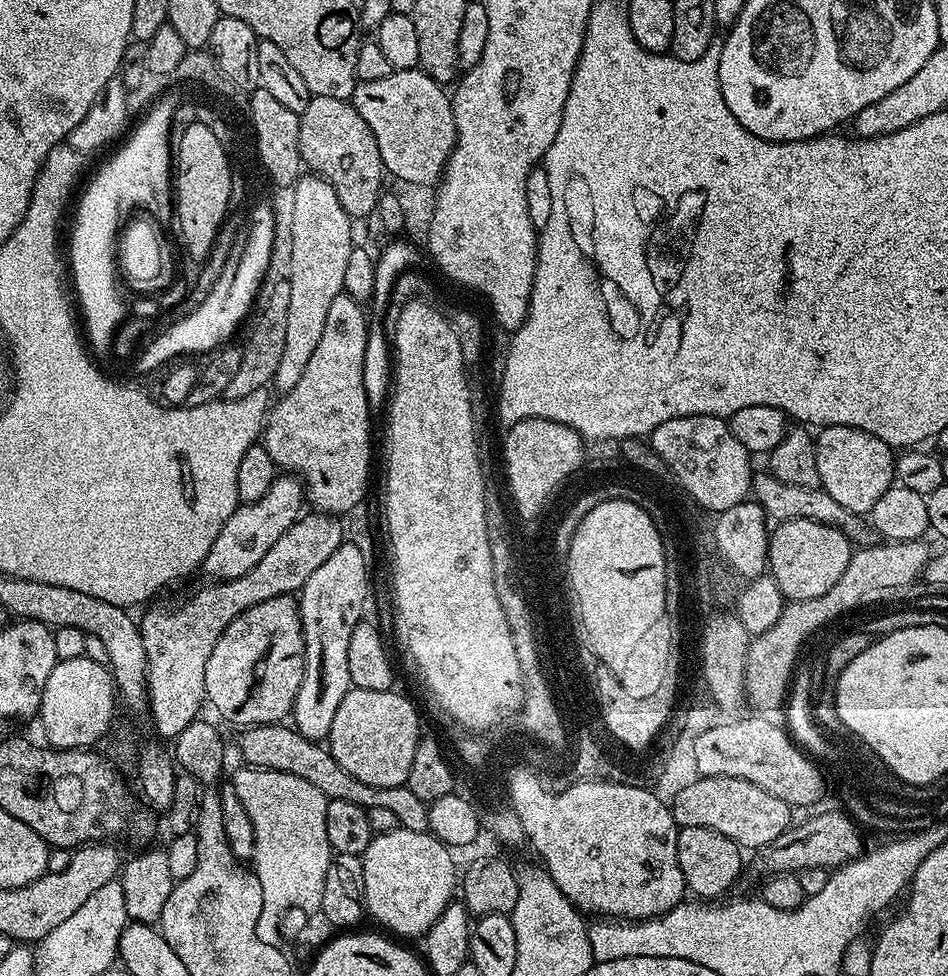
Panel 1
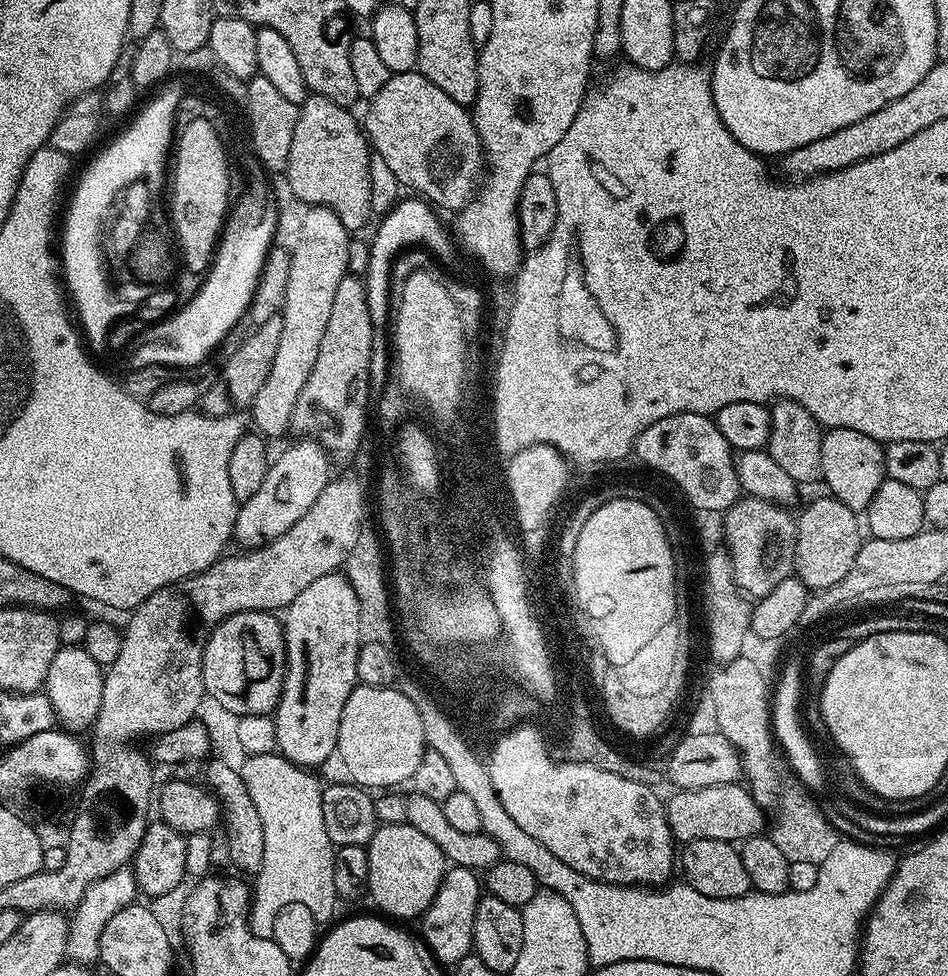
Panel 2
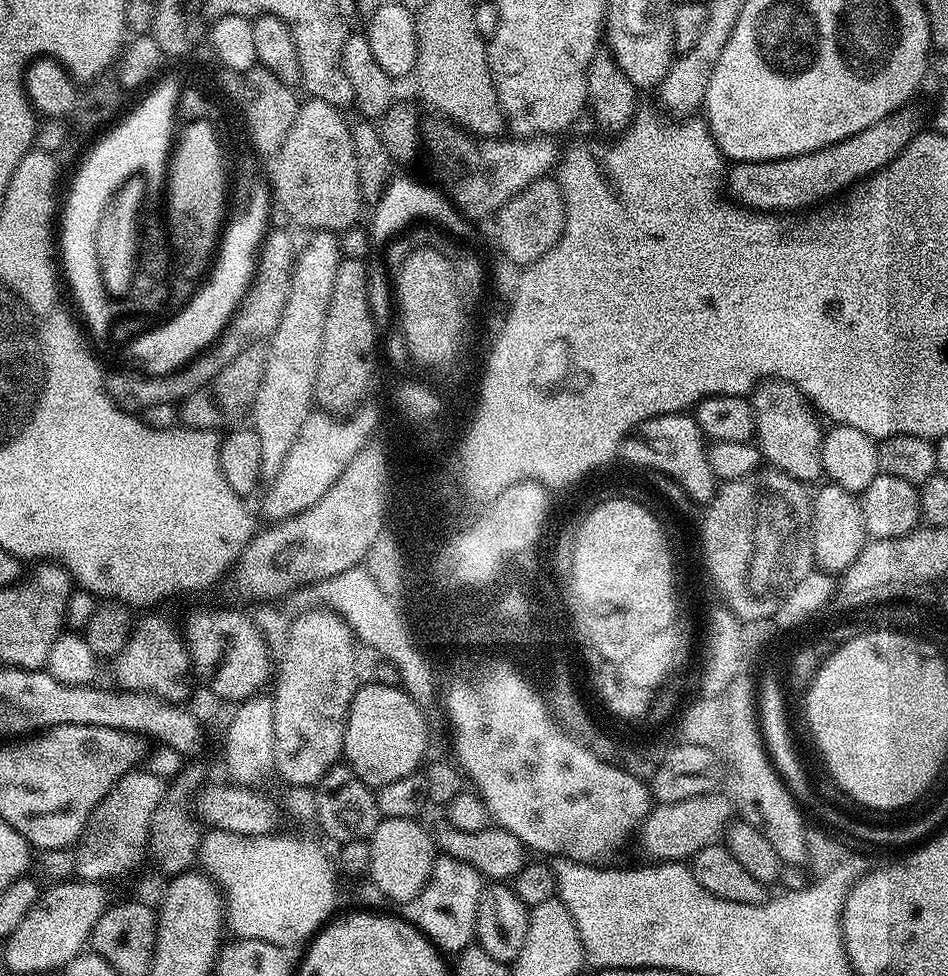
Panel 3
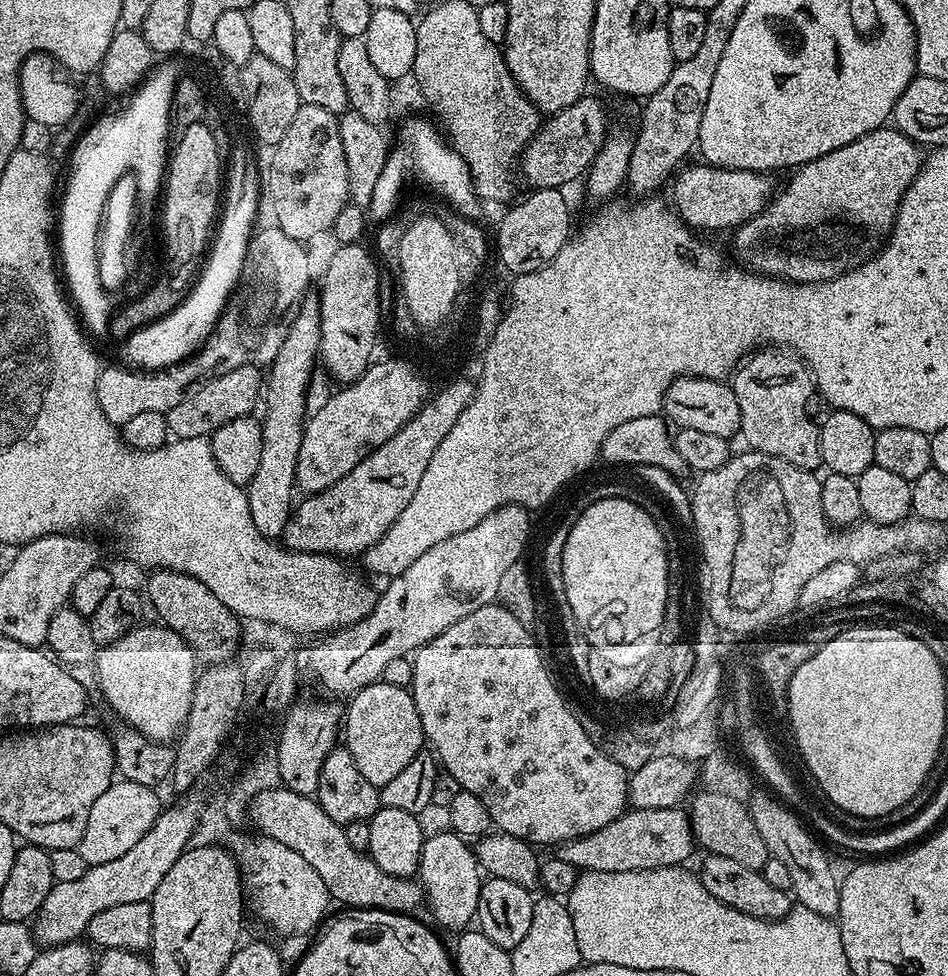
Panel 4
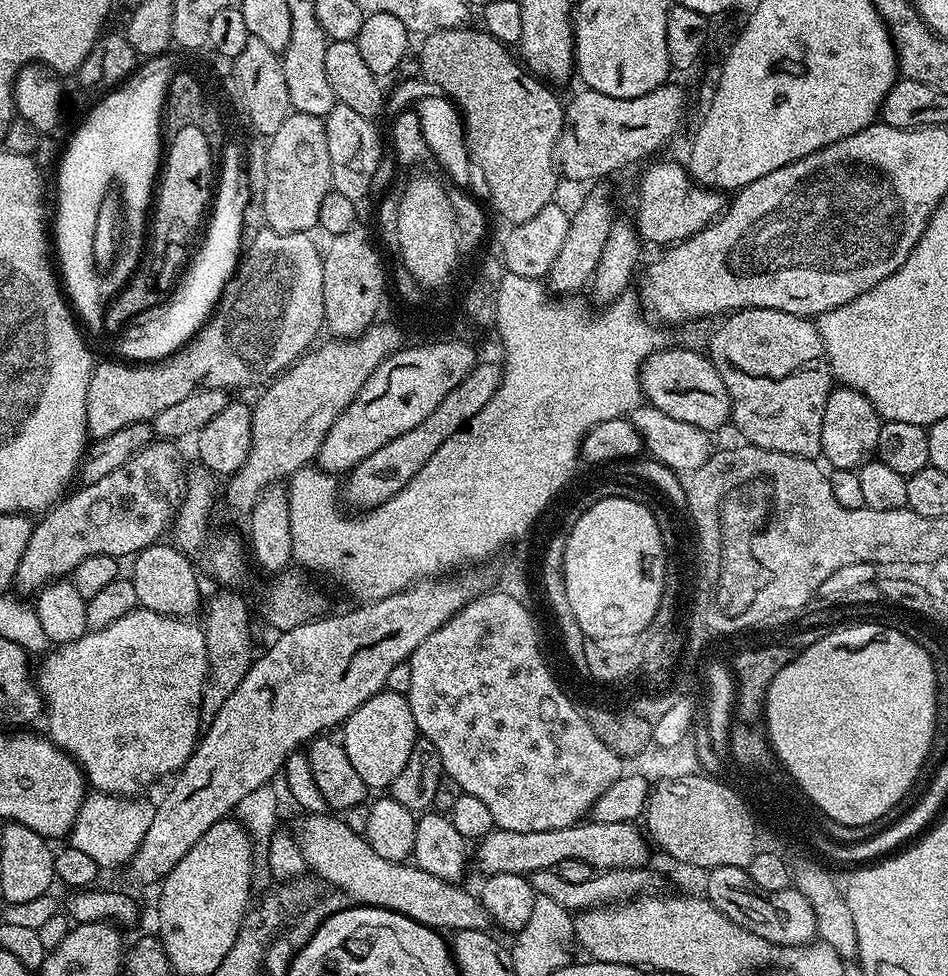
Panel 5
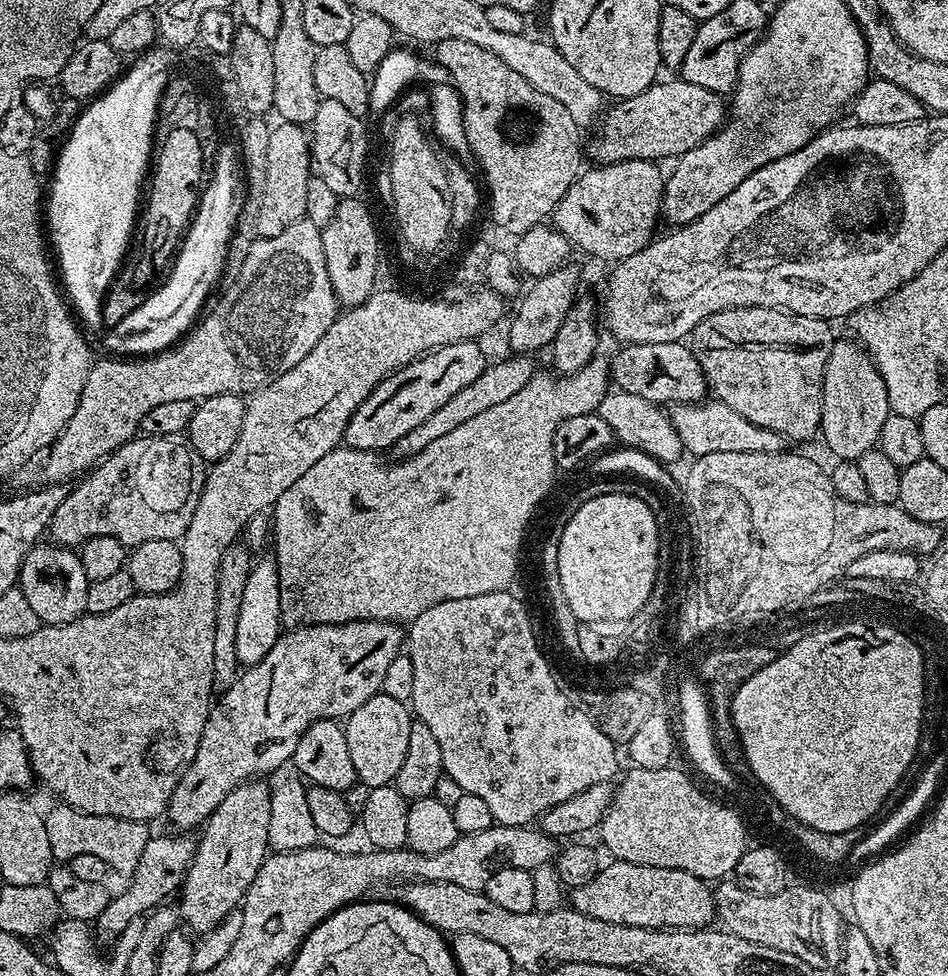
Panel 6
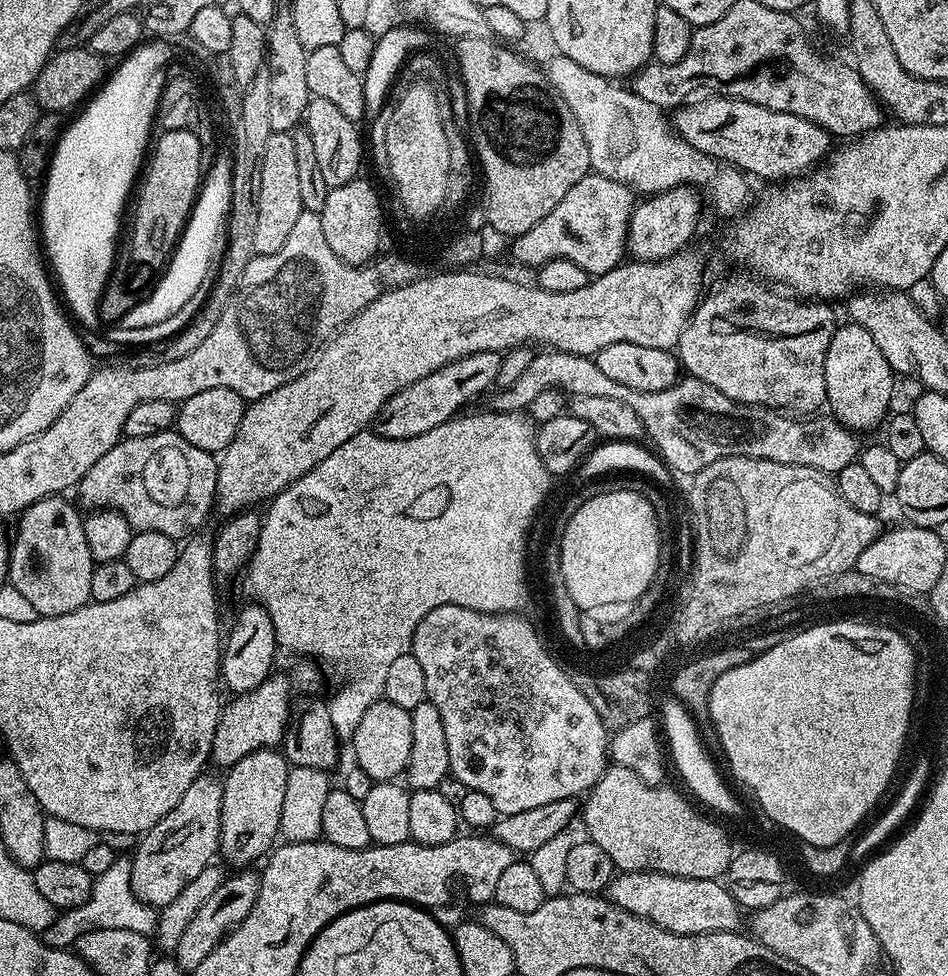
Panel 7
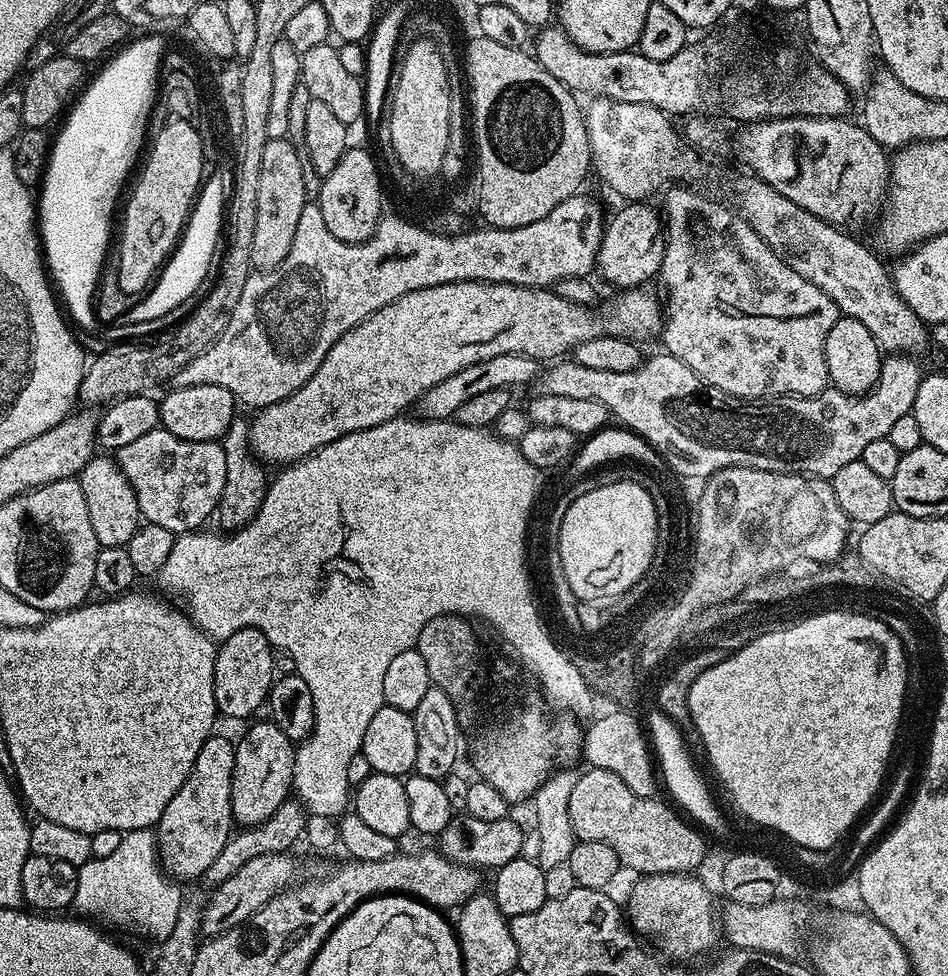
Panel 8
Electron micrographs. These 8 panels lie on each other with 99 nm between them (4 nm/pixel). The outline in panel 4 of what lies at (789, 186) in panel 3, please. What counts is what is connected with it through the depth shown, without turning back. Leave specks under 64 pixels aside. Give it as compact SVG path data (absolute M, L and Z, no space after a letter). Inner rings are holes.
M707 162L699 163L689 163L681 167L671 181L671 184L673 183L671 207L693 230L701 230L700 228L705 228L708 232L724 232L727 228L735 230L751 216L757 216L774 195L773 177L767 172L713 168Z

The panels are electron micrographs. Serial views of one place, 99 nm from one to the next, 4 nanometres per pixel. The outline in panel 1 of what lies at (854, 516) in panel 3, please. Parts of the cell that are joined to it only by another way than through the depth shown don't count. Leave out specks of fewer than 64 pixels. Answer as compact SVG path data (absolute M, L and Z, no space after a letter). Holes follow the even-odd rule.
M798 518L797 520L779 521L771 529L768 538L768 563L767 571L772 576L774 582L778 582L778 590L789 601L809 600L818 598L846 574L846 566L850 562L854 551L853 541L846 533L834 526L826 526L822 522L814 522L810 518Z

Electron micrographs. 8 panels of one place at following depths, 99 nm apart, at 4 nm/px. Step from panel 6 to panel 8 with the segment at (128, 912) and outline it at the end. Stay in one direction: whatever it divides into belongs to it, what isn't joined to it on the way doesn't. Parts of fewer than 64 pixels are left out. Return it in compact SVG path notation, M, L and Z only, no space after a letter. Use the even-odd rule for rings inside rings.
M213 734L206 742L202 742L202 750L198 750L198 758L194 758L194 766L182 782L178 794L170 798L170 806L162 814L160 823L155 825L154 831L158 841L158 859L163 871L177 881L184 880L199 881L206 870L210 870L210 865L214 863L214 858L218 858L222 846L234 835L234 821L232 818L232 787L234 786L234 754L236 745L224 736Z

